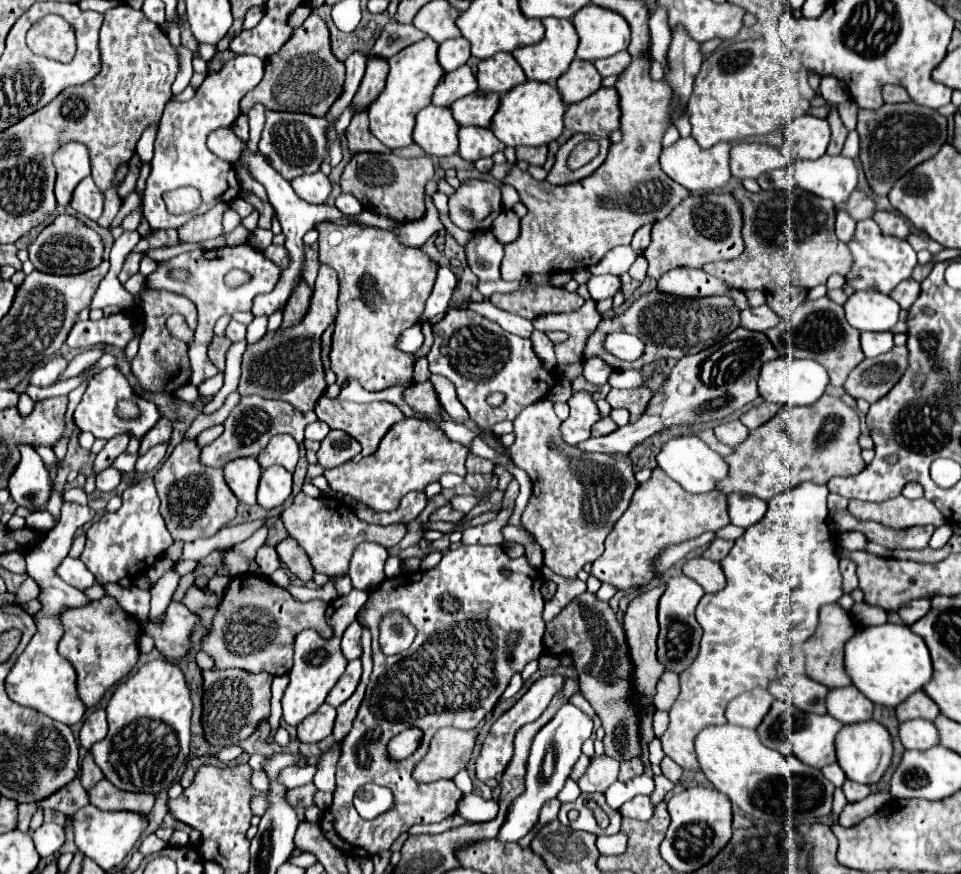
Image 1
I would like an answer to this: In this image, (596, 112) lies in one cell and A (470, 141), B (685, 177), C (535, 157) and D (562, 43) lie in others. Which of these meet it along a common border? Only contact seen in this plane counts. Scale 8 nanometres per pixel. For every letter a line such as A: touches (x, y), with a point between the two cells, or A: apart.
A: apart
B: apart
C: touches (546, 156)
D: apart

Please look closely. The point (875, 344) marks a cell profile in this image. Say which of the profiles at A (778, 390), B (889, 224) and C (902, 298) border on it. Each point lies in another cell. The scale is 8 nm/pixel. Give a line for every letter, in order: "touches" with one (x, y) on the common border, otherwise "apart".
A: apart
B: apart
C: apart

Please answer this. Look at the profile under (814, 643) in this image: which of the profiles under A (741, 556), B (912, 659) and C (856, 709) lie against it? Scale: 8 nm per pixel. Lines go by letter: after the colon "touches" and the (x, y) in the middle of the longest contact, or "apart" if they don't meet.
A: touches (820, 614)
B: touches (843, 658)
C: touches (840, 687)

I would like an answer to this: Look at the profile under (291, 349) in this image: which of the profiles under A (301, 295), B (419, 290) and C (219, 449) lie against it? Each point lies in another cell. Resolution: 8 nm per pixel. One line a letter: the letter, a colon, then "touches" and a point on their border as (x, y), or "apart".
A: touches (303, 317)
B: touches (338, 287)
C: touches (279, 399)

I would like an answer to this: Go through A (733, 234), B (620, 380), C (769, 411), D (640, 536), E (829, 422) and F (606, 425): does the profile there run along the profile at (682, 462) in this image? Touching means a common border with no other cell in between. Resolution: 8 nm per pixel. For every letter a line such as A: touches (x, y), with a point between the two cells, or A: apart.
A: apart
B: apart
C: apart
D: touches (681, 485)
E: touches (725, 475)
F: apart

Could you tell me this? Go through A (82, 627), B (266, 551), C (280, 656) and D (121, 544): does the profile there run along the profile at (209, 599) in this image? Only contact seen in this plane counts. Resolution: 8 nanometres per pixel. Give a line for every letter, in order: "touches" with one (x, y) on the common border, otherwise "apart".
A: apart
B: apart
C: touches (220, 602)
D: apart

